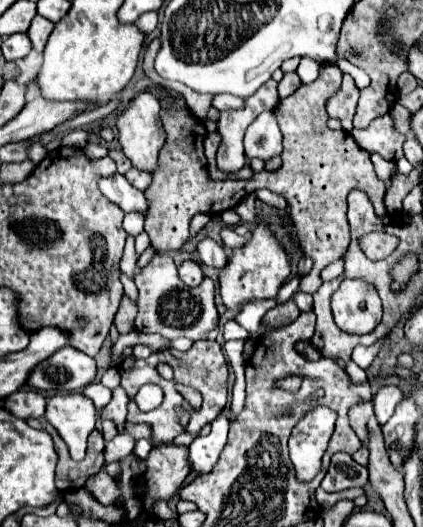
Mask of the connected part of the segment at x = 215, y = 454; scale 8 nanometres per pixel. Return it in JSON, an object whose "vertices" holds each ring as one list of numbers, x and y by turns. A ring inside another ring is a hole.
{"vertices":[[225,410,219,412,215,422,211,422,211,432,205,438,195,438,189,446,189,466,195,474,209,474,227,442,229,420]]}

